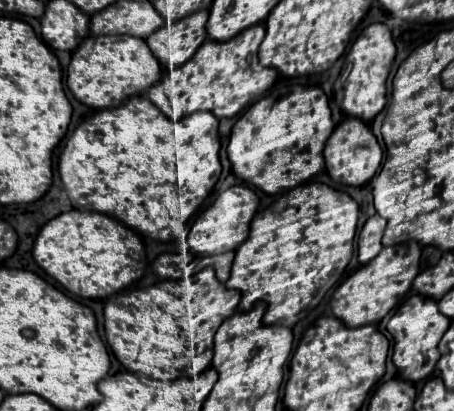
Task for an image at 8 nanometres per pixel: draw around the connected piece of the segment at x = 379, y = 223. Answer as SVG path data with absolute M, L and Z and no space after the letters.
M378 214L366 220L366 224L358 236L358 260L360 260L360 264L366 264L378 256L378 252L382 250L380 240L382 240L384 228L386 228L386 220L380 218Z

